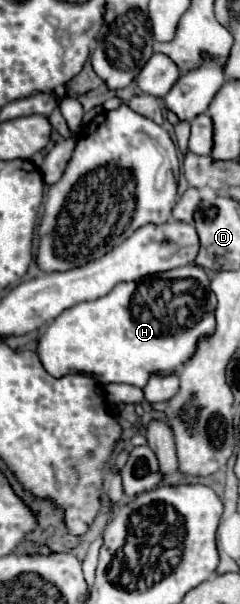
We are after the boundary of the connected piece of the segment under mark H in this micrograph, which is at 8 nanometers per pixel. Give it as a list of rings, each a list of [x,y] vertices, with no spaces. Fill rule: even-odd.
[[[198,264],[174,268],[174,280],[156,274],[156,276],[146,276],[138,282],[122,282],[114,286],[110,294],[98,300],[80,302],[64,310],[50,326],[46,326],[46,330],[42,330],[38,356],[44,368],[52,376],[80,372],[80,374],[94,376],[100,384],[124,382],[124,384],[144,388],[150,376],[176,372],[182,364],[186,364],[194,356],[198,348],[198,340],[214,334],[216,306],[208,304],[208,288],[210,288],[210,276],[208,272],[198,268]]]

